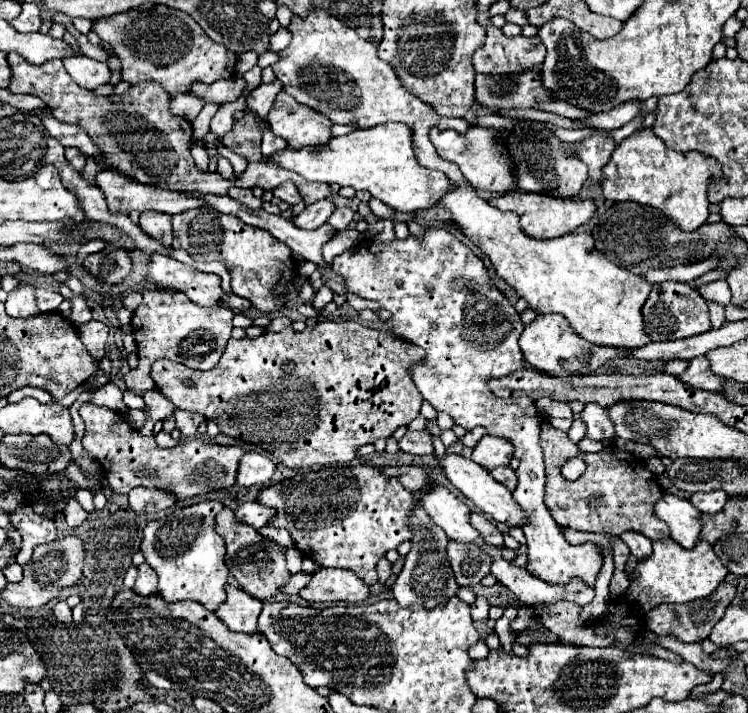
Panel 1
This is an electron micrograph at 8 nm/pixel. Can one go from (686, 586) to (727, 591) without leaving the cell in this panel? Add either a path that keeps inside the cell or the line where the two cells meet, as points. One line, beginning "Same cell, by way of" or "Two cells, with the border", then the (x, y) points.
Two cells, with the border (644, 614), (648, 613), (652, 608), (665, 603), (687, 604), (693, 603), (694, 600), (706, 599), (714, 593), (714, 590), (722, 582), (725, 582)

